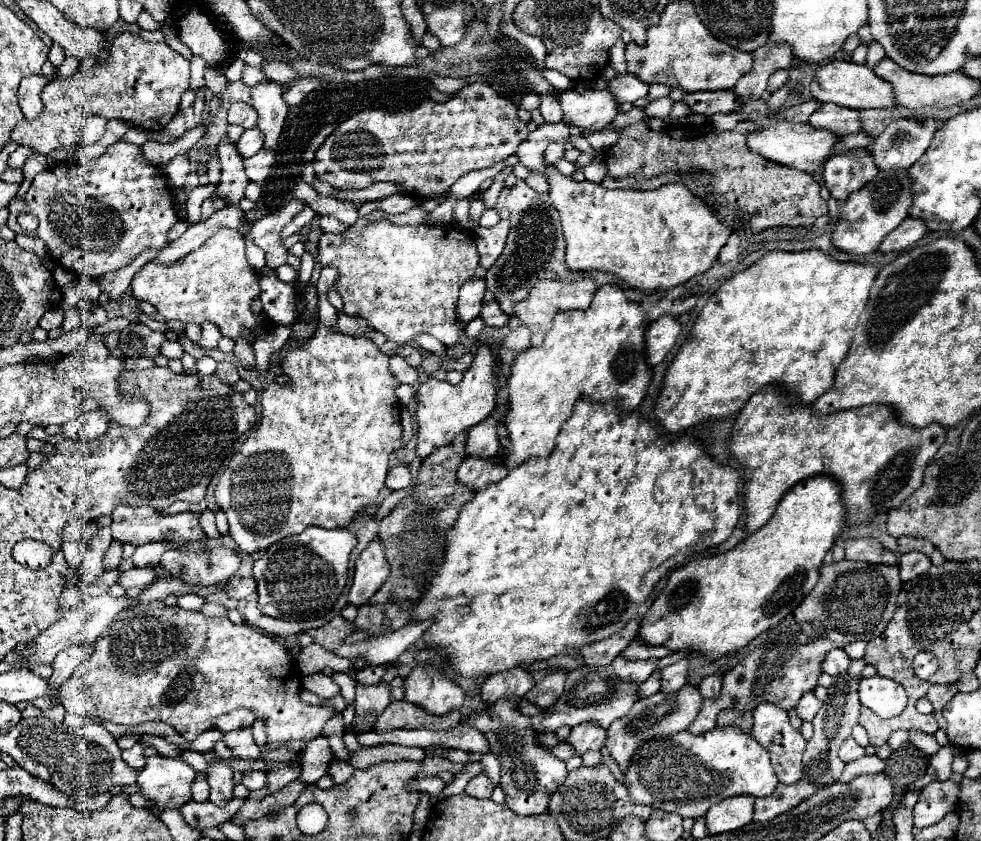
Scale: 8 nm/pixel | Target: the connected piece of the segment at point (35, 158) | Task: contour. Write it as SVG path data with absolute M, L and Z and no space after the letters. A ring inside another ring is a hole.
M35 152L29 160L25 162L23 175L25 178L33 180L35 176L48 168L45 157L39 152Z

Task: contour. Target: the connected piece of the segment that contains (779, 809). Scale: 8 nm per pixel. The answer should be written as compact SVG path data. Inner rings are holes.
M796 782L796 784L778 784L776 792L768 798L756 798L754 802L754 820L756 822L766 822L772 820L788 810L792 810L794 806L798 806L802 800L810 798L812 792L818 792L822 786L810 784L810 782Z

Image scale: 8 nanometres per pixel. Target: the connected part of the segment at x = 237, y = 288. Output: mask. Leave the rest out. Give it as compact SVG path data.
M220 228L206 244L202 244L198 250L190 252L188 256L184 256L182 260L174 263L174 266L164 266L157 262L150 261L132 280L132 294L136 300L146 300L150 302L166 320L178 320L182 324L198 324L202 326L202 322L210 320L214 322L222 336L228 336L232 340L236 340L242 332L246 334L246 342L254 344L254 340L264 332L264 322L266 316L264 312L252 312L250 302L260 298L260 276L258 272L248 264L246 260L246 244L240 232L232 230L232 228Z

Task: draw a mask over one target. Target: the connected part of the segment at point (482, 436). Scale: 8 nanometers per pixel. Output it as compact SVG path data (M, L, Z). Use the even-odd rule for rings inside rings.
M498 406L484 422L476 424L468 430L466 436L466 456L476 458L492 458L498 454L500 438L498 438L498 422L504 422L504 416L508 412L508 406Z

